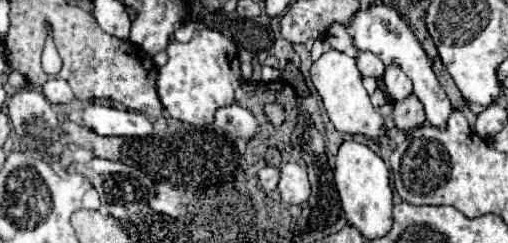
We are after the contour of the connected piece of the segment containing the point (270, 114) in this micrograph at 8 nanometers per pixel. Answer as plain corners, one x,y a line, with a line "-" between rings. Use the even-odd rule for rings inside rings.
268,103
268,105
264,105
262,109
264,109
264,115
268,117
268,121
270,121
274,127
280,127
280,125
284,123
286,111
284,111
284,107
282,107
280,103

